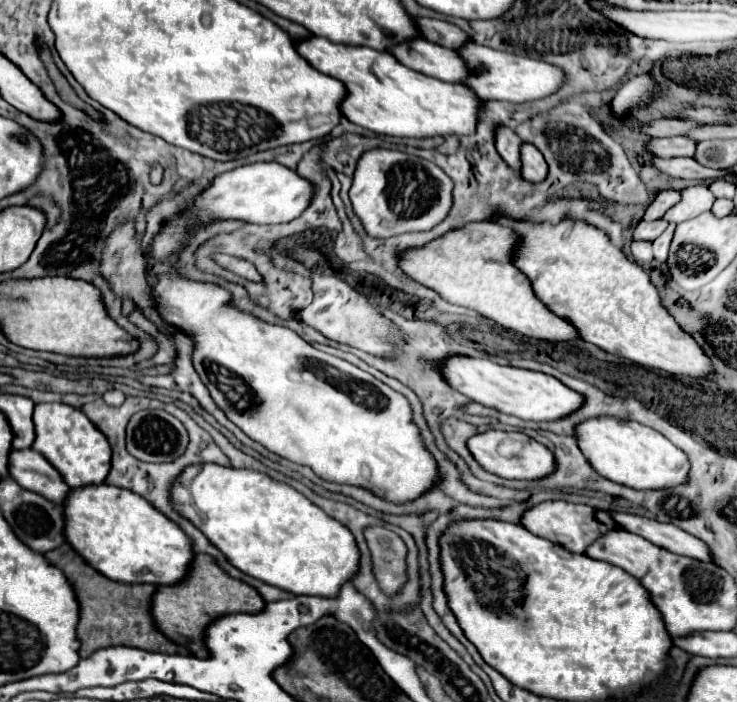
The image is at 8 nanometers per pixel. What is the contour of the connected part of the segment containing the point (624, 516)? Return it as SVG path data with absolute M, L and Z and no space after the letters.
M612 513L612 517L618 525L622 525L622 529L644 537L654 545L660 545L662 549L668 549L676 555L692 557L698 561L714 561L710 557L710 549L706 549L704 541L700 541L698 537L694 537L670 523L658 523L654 519L628 515L628 513Z

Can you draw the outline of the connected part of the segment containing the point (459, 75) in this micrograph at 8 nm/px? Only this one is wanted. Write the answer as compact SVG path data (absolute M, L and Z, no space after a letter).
M426 39L402 43L392 51L392 55L402 65L446 83L464 83L466 77L470 77L470 67L458 51L434 45Z

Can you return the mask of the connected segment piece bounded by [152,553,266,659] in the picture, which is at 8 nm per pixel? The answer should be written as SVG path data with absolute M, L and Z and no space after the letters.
M198 553L198 557L192 563L190 575L174 587L158 587L156 595L154 595L154 605L152 605L152 613L154 619L158 623L158 629L162 629L162 633L174 643L188 647L194 655L198 655L200 659L210 657L210 651L206 649L206 633L204 629L214 623L216 619L224 617L224 615L234 615L234 613L260 613L264 611L266 601L260 597L260 593L238 581L238 579L230 579L230 575L226 575L224 569L218 567L218 563L204 553Z

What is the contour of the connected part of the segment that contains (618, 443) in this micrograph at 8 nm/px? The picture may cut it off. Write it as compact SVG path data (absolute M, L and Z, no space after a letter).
M598 417L588 419L578 429L578 445L590 465L598 471L598 475L632 487L632 489L672 489L684 485L690 473L690 461L682 449L672 445L662 433L634 423L634 421L618 421L614 417Z

